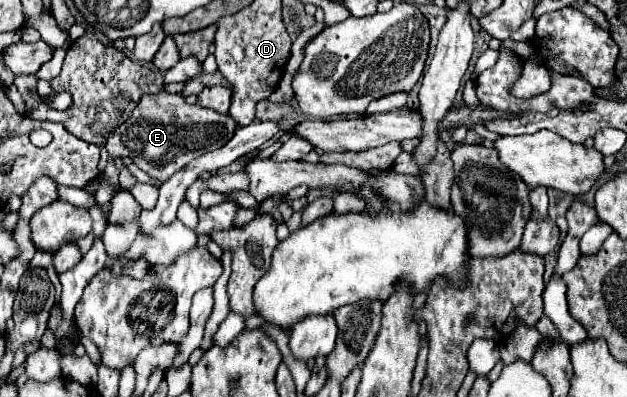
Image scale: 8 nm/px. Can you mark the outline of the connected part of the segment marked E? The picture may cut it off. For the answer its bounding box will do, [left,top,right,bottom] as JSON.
[104,92,236,182]

